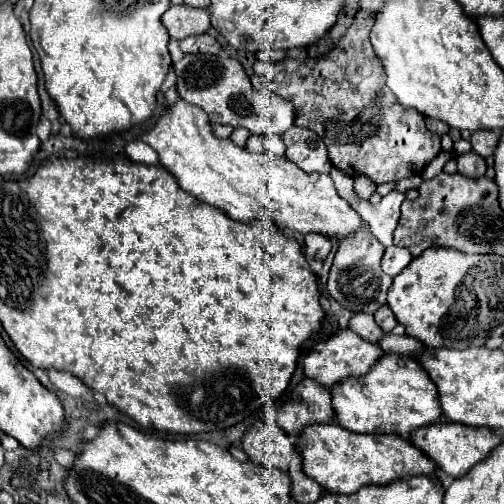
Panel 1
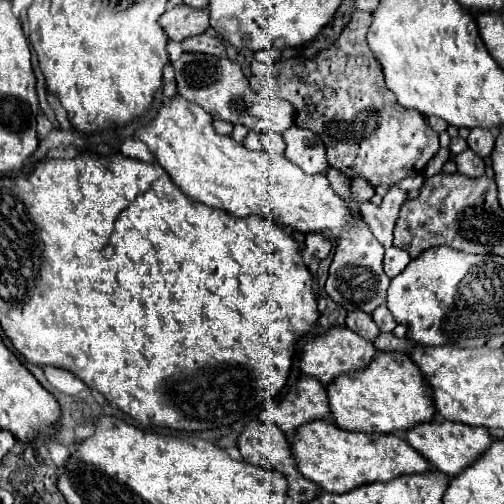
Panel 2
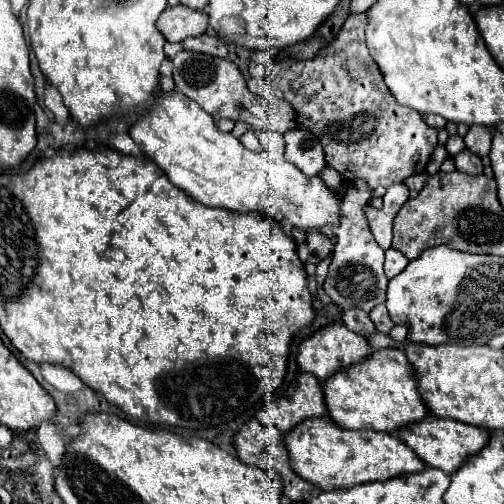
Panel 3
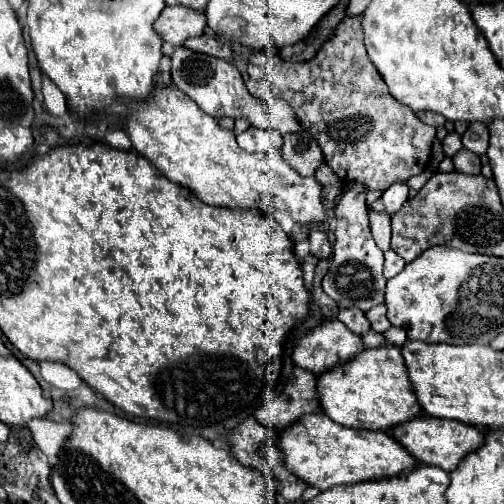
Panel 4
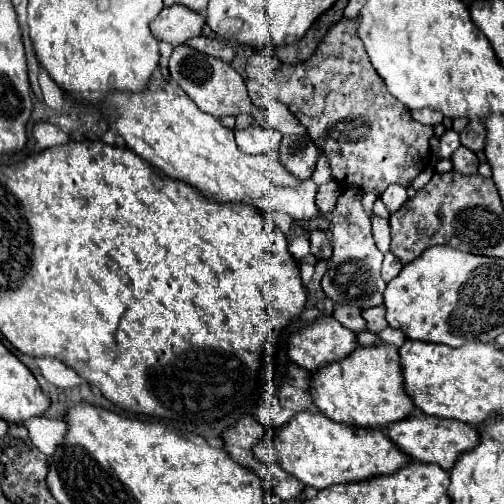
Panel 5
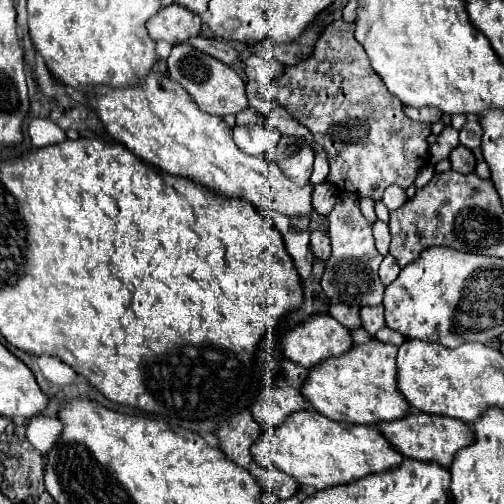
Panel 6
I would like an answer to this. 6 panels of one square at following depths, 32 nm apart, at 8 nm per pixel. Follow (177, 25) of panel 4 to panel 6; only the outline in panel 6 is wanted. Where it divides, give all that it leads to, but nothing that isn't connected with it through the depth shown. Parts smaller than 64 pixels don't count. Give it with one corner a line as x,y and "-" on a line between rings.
176,4
162,8
146,24
152,40
166,40
172,46
182,44
192,36
198,36
200,26
202,26
202,20
198,14

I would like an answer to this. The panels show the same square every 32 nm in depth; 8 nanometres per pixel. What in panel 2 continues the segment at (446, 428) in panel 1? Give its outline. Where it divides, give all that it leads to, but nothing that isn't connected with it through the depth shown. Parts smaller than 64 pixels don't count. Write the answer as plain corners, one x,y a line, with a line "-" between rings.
434,418
430,422
424,422
424,424
418,424
410,430
406,430
404,440
412,448
416,448
416,452
420,452
420,456
424,456
434,468
438,468
440,472
444,472
448,476
456,476
466,466
470,466
494,442
494,436
486,428
472,428
472,426
456,424
450,420
438,422
438,418

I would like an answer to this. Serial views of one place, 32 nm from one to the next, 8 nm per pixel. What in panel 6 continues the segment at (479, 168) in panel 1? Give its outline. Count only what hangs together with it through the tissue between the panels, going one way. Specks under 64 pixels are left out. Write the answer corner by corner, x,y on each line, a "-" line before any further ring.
456,146
452,152
450,152
450,164
452,164
452,170
456,170
456,172
460,172
460,174
470,174
470,172
474,172
474,164
476,164
476,160
474,160
474,154
472,154
472,150
470,148
466,148
466,146

